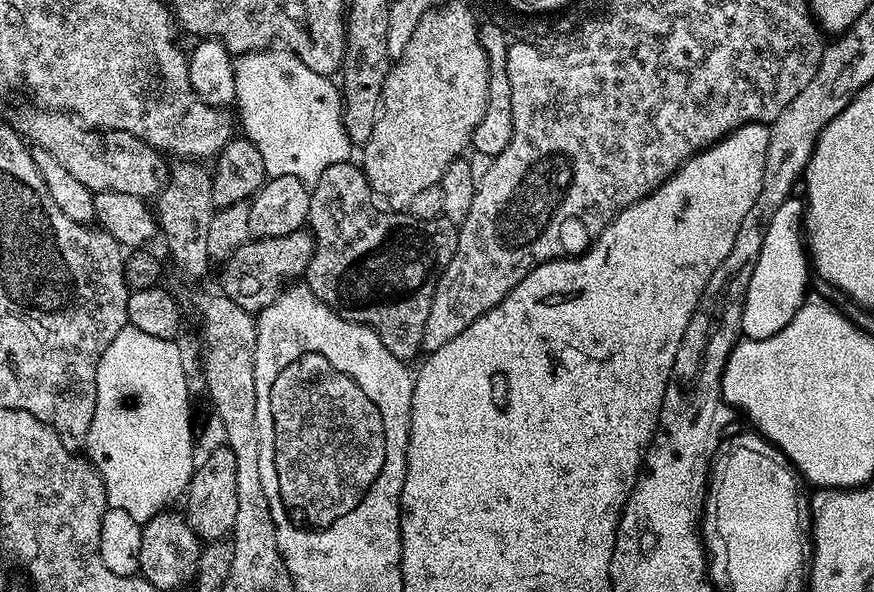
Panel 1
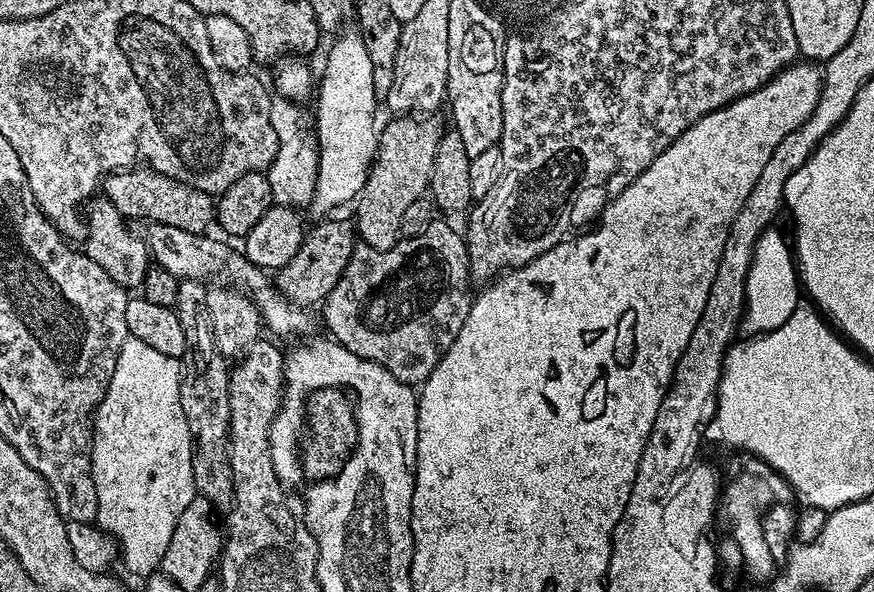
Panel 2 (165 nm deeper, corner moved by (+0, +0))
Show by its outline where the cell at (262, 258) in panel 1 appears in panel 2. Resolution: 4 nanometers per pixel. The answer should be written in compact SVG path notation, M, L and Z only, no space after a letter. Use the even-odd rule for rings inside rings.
M324 218L316 225L307 229L302 246L298 246L298 254L286 262L274 276L276 289L301 310L308 310L311 304L323 305L324 299L338 286L338 278L346 270L346 266L353 260L354 253L358 248L358 236L354 231L351 219L332 220L336 218Z

